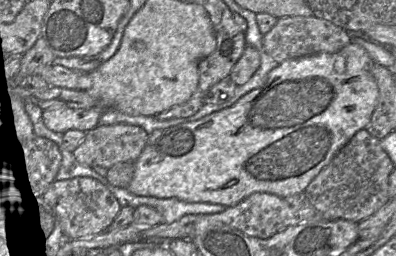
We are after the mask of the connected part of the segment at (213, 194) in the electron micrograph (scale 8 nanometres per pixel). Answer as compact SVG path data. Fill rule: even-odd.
M353 42L336 53L319 53L286 60L278 64L268 73L266 82L261 87L249 91L232 106L216 111L197 121L156 129L150 133L144 149L134 162L134 175L126 189L138 196L176 198L188 203L221 204L225 207L234 206L254 193L268 193L281 198L303 193L310 182L330 163L351 138L358 131L366 129L368 126L378 102L378 86L372 74L375 64L367 51Z

